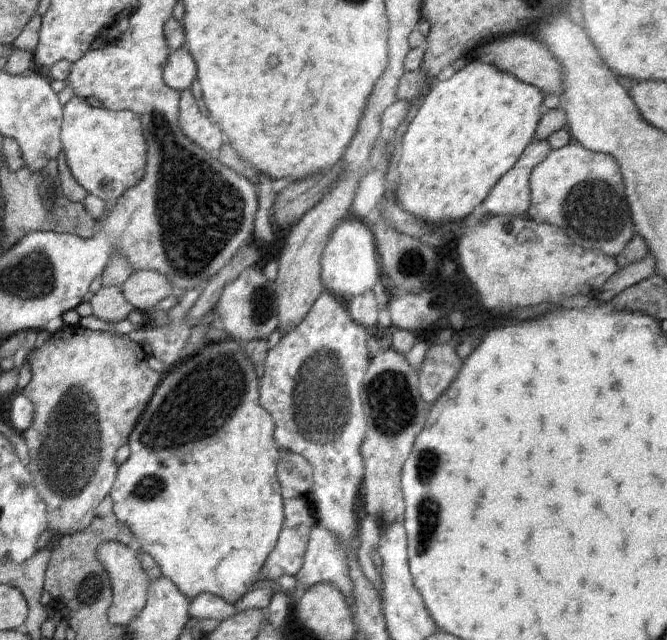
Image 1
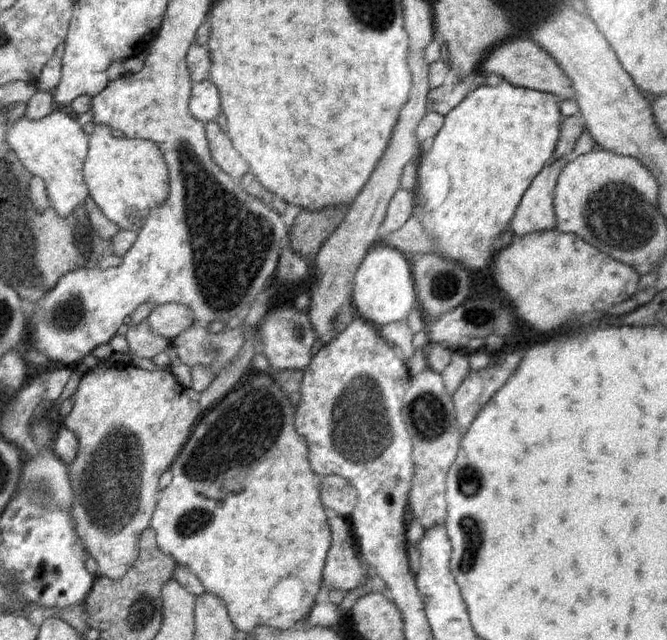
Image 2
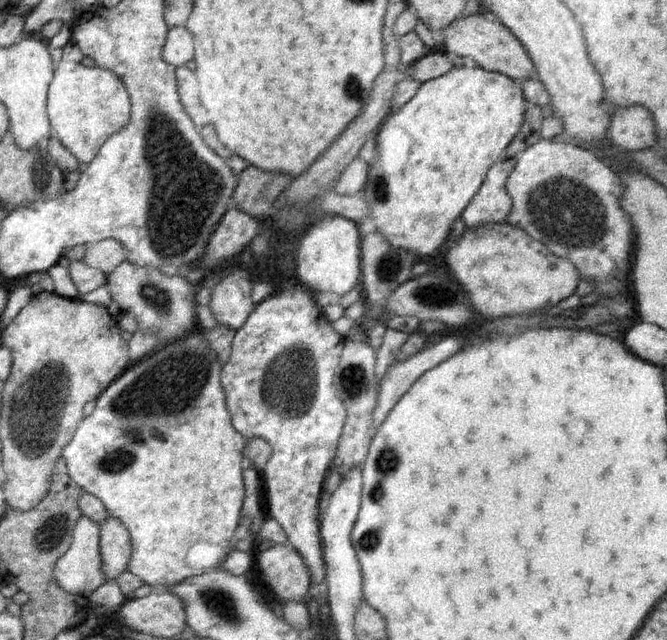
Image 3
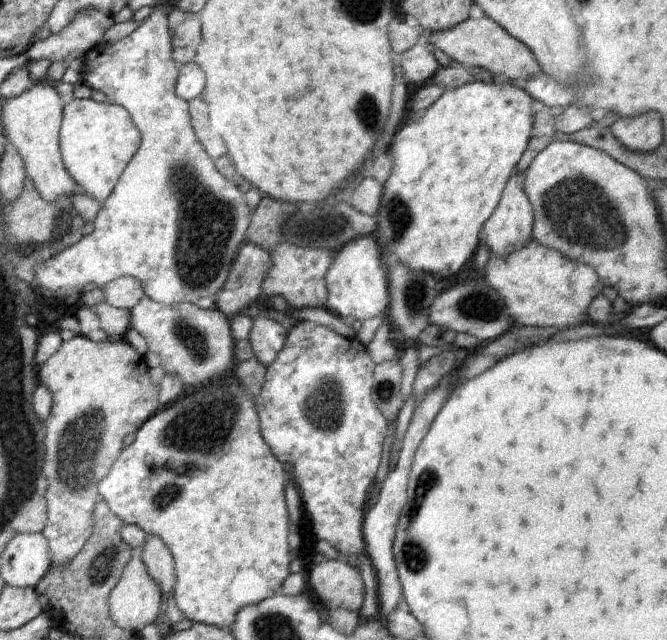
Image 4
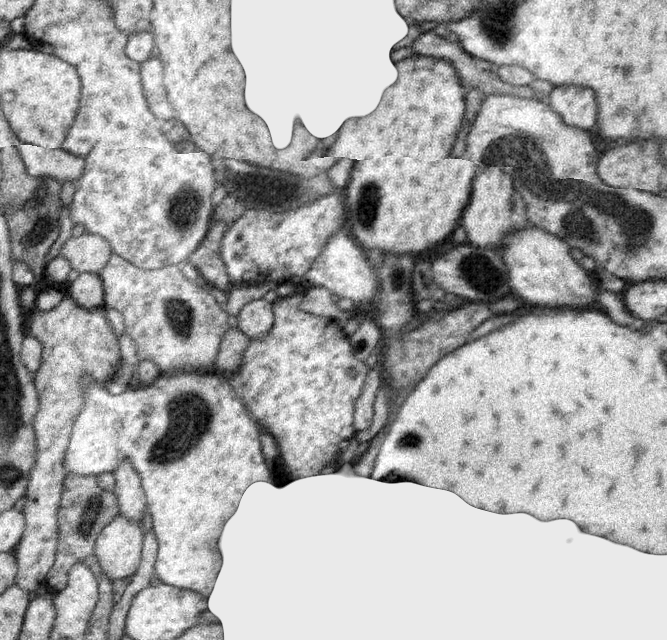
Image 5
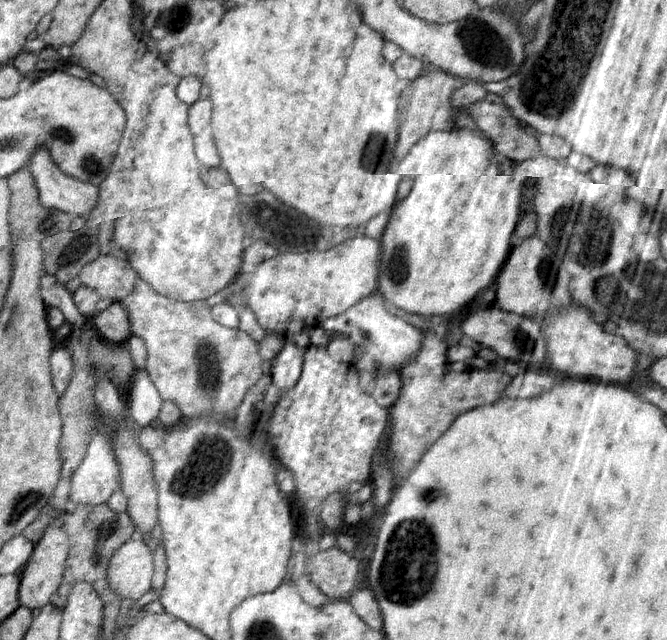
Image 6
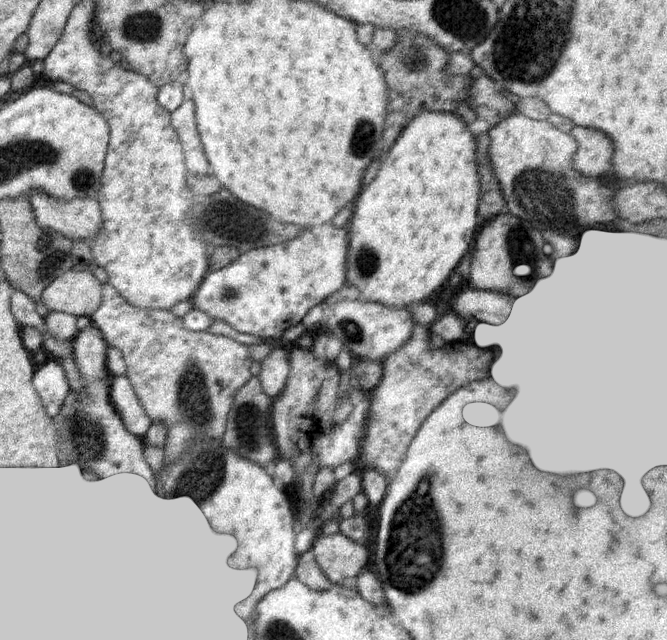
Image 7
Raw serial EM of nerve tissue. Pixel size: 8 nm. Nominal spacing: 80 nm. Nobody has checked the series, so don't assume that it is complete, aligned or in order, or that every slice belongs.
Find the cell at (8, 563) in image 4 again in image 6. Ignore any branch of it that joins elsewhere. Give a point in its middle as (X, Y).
(14, 556)

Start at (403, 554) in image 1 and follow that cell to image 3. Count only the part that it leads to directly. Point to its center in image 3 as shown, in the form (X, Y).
(345, 579)

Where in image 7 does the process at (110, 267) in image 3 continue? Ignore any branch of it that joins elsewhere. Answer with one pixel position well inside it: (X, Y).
(78, 293)

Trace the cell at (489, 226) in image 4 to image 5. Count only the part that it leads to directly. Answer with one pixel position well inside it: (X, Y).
(494, 209)

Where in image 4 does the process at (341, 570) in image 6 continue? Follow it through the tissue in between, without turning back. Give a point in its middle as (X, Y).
(338, 584)

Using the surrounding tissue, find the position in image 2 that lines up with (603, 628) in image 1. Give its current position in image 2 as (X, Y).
(653, 632)

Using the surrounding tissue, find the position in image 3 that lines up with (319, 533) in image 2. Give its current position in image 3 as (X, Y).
(233, 486)

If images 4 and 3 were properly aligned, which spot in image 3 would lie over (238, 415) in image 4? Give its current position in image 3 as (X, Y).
(203, 387)

